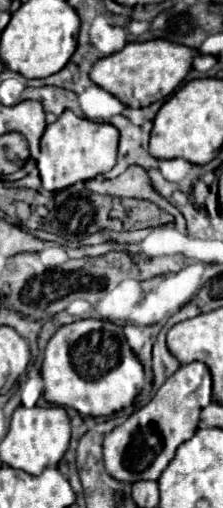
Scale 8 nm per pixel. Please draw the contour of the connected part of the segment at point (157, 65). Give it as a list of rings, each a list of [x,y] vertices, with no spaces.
[[[169,40],[129,42],[123,50],[99,58],[89,72],[89,78],[109,94],[119,98],[125,106],[143,108],[157,100],[165,100],[191,70],[191,60],[193,60],[191,48],[173,44]]]

